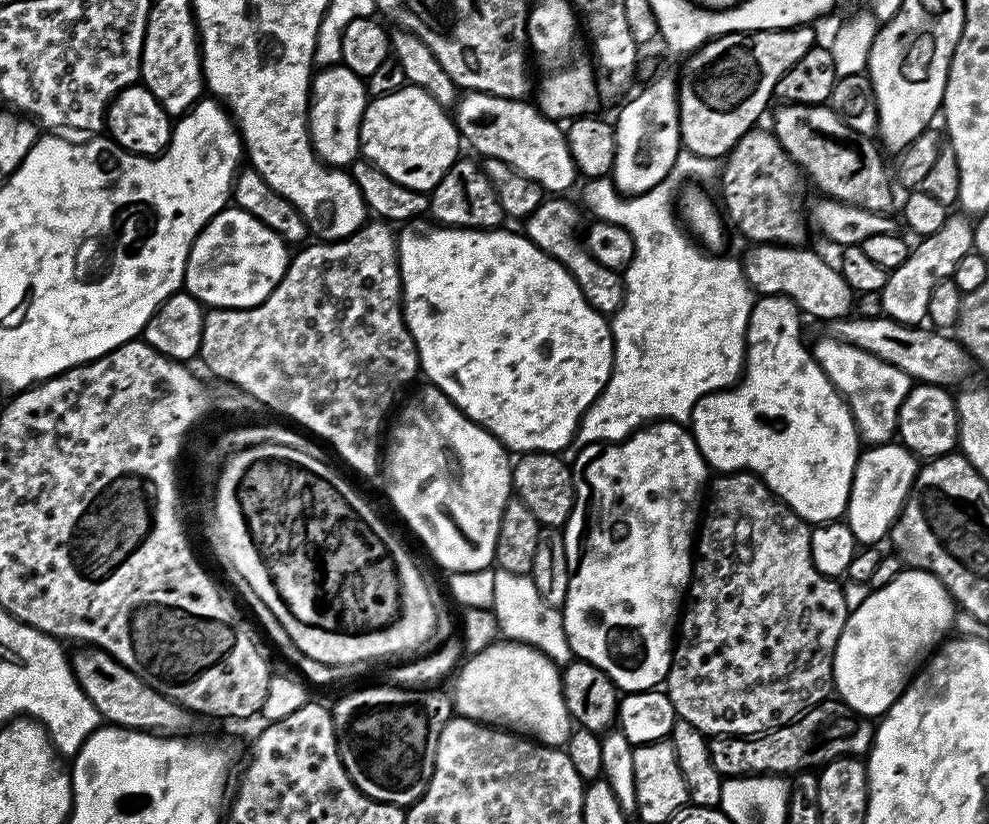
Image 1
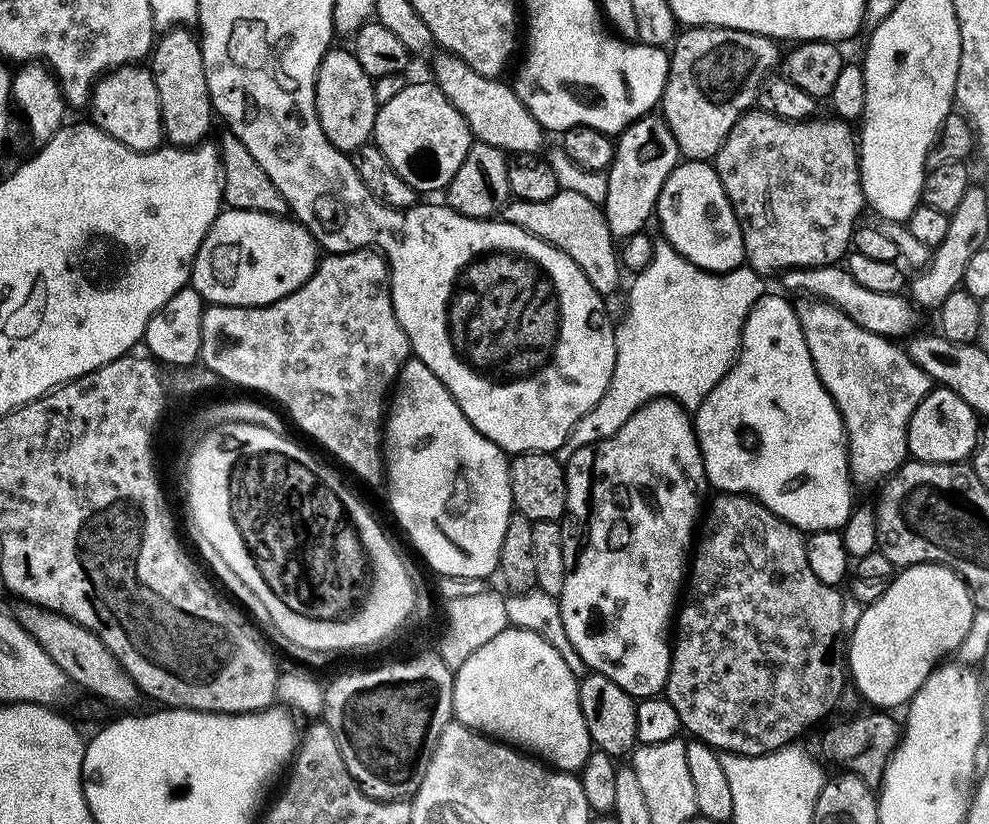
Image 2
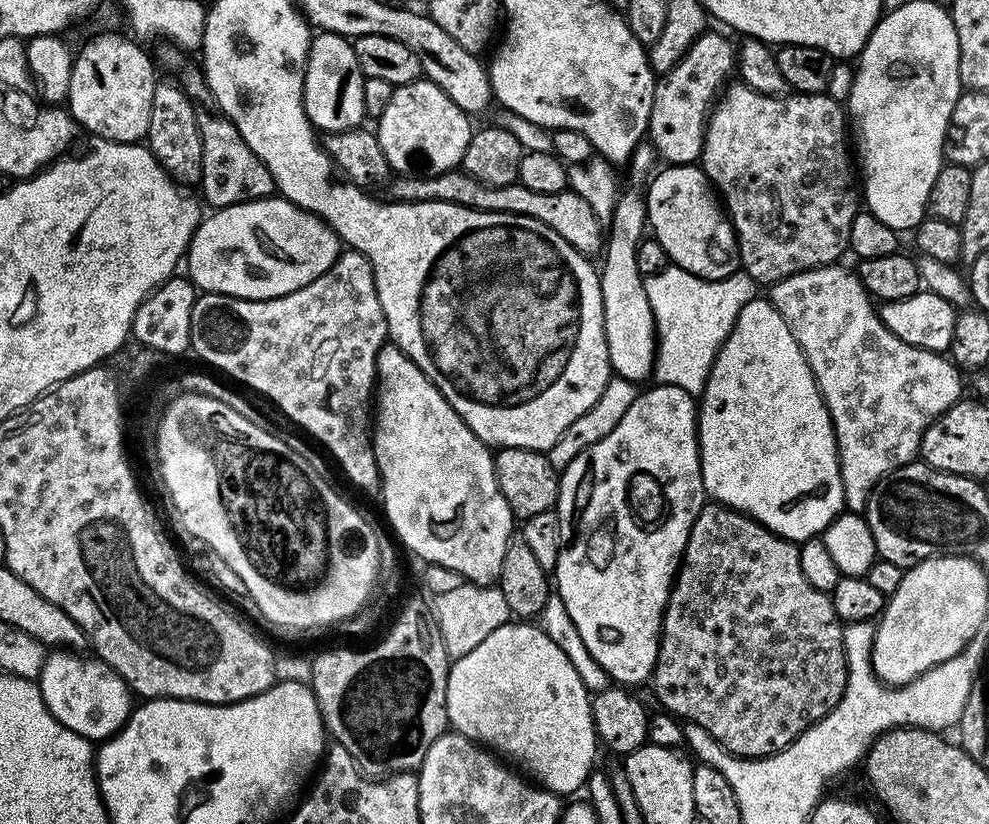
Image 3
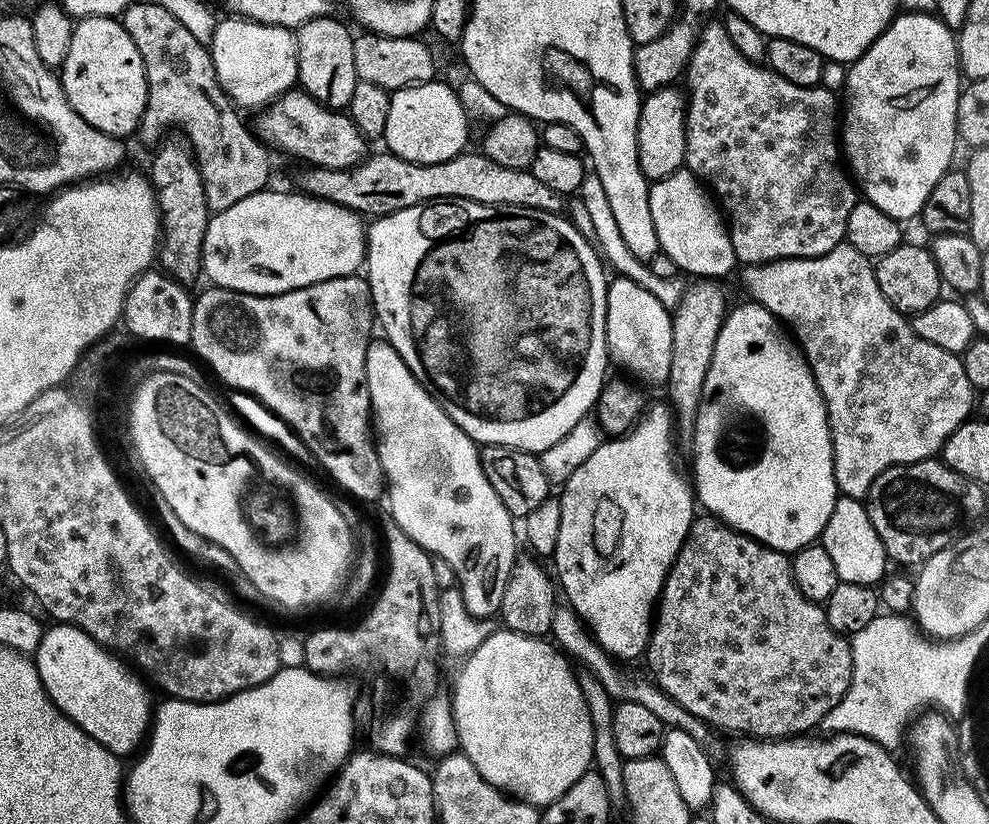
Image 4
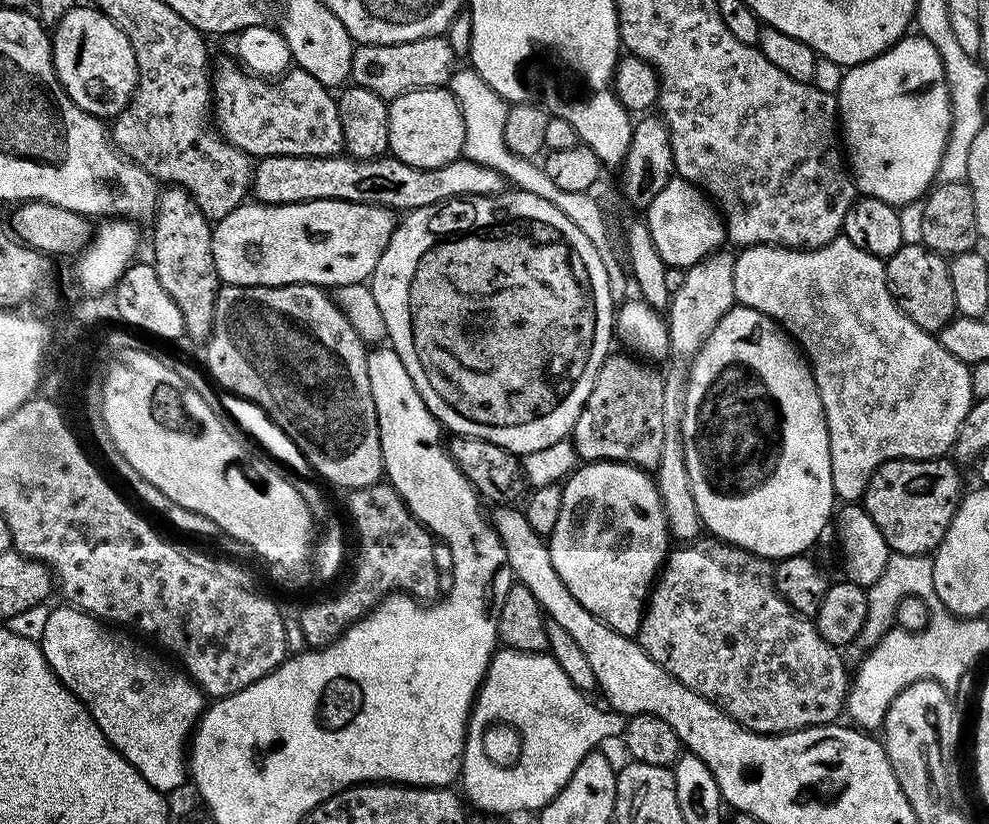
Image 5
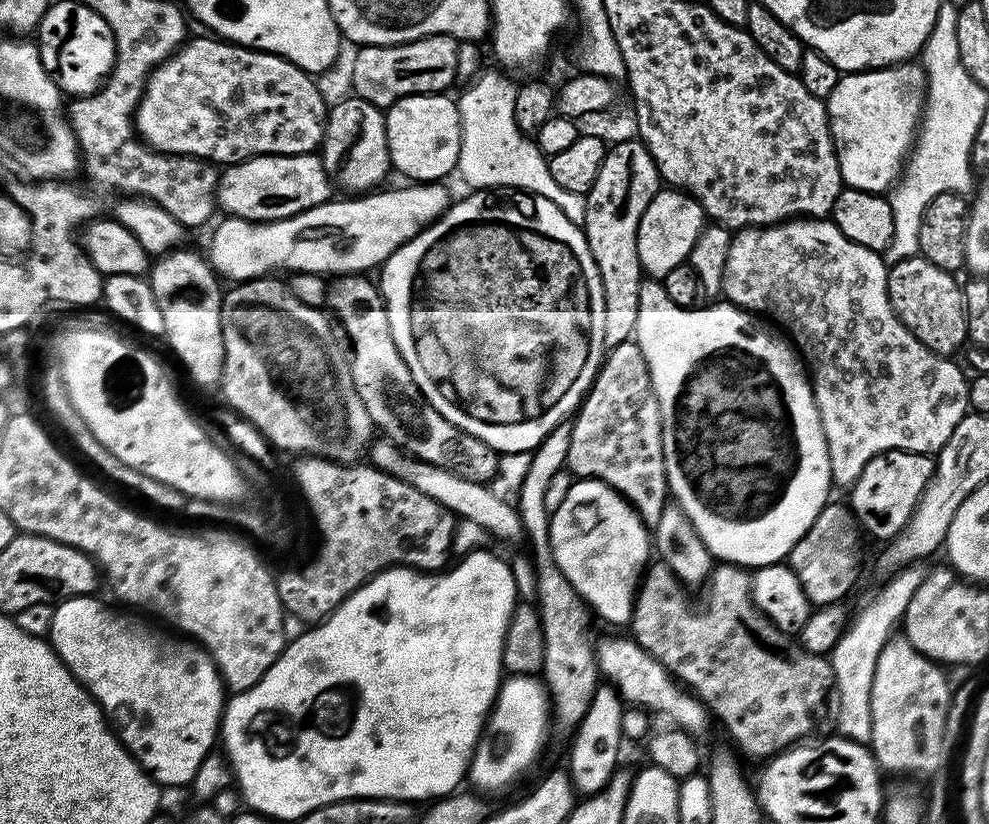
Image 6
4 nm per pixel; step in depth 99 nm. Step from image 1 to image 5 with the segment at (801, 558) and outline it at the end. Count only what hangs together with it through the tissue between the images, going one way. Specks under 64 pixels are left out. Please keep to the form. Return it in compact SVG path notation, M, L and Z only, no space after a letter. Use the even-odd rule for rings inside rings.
M701 538L683 546L673 547L669 551L662 565L662 571L647 597L646 611L640 620L638 639L646 654L651 656L654 662L663 664L665 670L675 680L682 682L687 688L694 689L699 696L705 696L712 703L717 704L726 715L737 720L743 728L749 728L751 732L779 734L792 732L796 728L812 728L816 724L831 724L839 721L845 711L850 674L849 671L847 673L844 670L844 662L839 656L841 653L823 640L815 623L809 617L799 616L786 602L786 598L782 598L782 594L776 589L776 573L771 559L755 556L754 553L728 544L725 540Z

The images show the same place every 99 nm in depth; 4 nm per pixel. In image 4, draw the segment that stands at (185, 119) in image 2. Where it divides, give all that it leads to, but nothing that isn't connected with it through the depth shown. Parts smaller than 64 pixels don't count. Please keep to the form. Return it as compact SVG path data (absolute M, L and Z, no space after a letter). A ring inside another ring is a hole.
M165 139L155 152L150 179L162 225L158 264L173 280L189 282L188 280L194 279L196 275L201 275L200 247L210 219L202 174L200 167L196 165L196 157L193 156L191 147L183 139Z

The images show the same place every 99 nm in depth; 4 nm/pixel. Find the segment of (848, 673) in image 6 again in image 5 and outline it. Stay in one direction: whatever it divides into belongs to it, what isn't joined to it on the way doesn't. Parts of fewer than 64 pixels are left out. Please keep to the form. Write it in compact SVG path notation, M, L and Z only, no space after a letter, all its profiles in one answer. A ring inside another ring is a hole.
M891 553L885 569L878 581L874 582L867 590L867 618L855 638L855 647L865 652L895 625L897 607L908 596L918 596L927 603L930 618L937 623L944 620L944 616L953 616L952 611L942 602L934 590L933 562L929 555L902 555Z

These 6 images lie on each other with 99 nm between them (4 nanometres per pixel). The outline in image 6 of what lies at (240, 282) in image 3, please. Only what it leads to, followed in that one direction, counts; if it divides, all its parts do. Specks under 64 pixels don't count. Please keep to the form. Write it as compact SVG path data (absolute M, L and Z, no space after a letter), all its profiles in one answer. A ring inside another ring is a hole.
M412 182L407 186L409 188L392 188L389 192L372 190L359 198L348 198L352 200L333 198L327 204L319 204L285 220L257 222L228 216L212 232L212 241L208 244L208 252L206 251L207 259L213 270L229 282L257 280L279 273L279 268L287 274L310 272L328 278L371 273L371 268L379 269L394 250L398 250L400 245L440 219L450 208L450 199L448 200L448 192L443 188L443 183Z

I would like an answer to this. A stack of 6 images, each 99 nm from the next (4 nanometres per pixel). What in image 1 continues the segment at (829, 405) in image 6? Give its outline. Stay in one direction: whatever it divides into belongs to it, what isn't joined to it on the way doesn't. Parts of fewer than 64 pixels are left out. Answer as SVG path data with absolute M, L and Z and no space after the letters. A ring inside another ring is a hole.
M832 334L817 342L814 355L821 370L827 374L830 383L852 411L861 441L868 446L889 443L897 435L900 407L909 390L914 387L914 380L890 361L845 340L838 340Z

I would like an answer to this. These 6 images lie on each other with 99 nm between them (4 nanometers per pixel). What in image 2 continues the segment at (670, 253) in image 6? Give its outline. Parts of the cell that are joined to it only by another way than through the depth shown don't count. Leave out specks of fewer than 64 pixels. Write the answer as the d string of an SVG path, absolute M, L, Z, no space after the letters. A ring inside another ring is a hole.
M703 160L678 163L657 196L654 220L660 223L666 244L704 272L727 274L745 263L740 223L711 163Z

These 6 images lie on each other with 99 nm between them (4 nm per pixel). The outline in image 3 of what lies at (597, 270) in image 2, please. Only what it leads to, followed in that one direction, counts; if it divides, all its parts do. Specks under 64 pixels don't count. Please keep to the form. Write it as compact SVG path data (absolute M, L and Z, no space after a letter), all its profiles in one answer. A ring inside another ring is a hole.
M463 170L443 172L437 176L400 174L395 179L397 180L392 184L392 192L397 201L445 200L467 208L480 208L483 212L509 212L538 218L538 222L546 222L546 226L558 230L558 234L562 234L562 238L566 238L566 242L570 242L570 246L577 248L584 256L595 257L595 252L600 248L601 222L594 216L594 211L590 210L589 203L571 190L550 194L547 190L540 189L539 192L536 186L519 182L495 187L476 180Z

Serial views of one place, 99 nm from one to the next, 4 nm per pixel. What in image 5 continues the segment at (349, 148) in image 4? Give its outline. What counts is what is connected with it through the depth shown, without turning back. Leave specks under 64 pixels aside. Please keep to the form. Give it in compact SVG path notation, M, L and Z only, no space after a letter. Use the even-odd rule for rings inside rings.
M235 63L215 69L210 80L211 111L219 135L228 144L242 150L249 158L266 156L334 156L343 149L344 139L340 115L333 93L322 81L314 78L302 66L289 67L288 71L271 78L257 76Z

